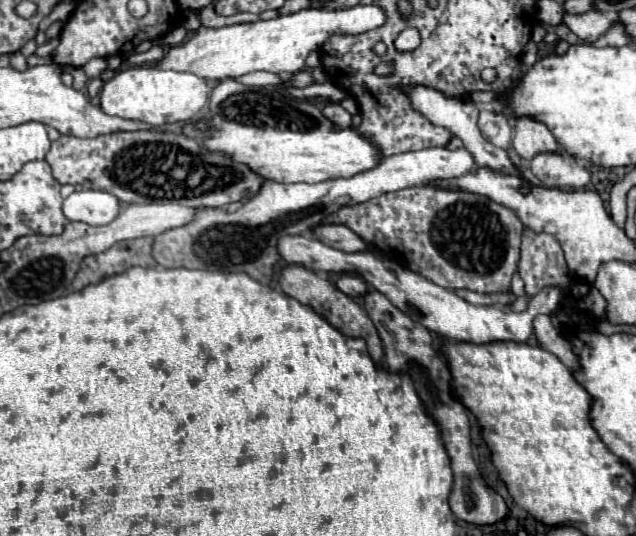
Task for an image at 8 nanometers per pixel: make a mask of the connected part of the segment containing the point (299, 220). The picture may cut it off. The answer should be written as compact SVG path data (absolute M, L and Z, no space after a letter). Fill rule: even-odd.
M423 148L417 152L403 152L387 156L375 170L357 174L355 178L337 178L317 184L283 184L267 180L261 190L249 198L241 208L229 212L225 208L201 208L199 214L187 226L157 234L153 240L153 258L163 268L201 268L247 272L251 278L269 284L273 276L273 264L279 260L277 238L285 234L307 234L319 226L327 214L337 212L343 206L367 202L387 192L395 192L409 186L421 186L433 180L461 176L473 170L475 160L465 148Z

